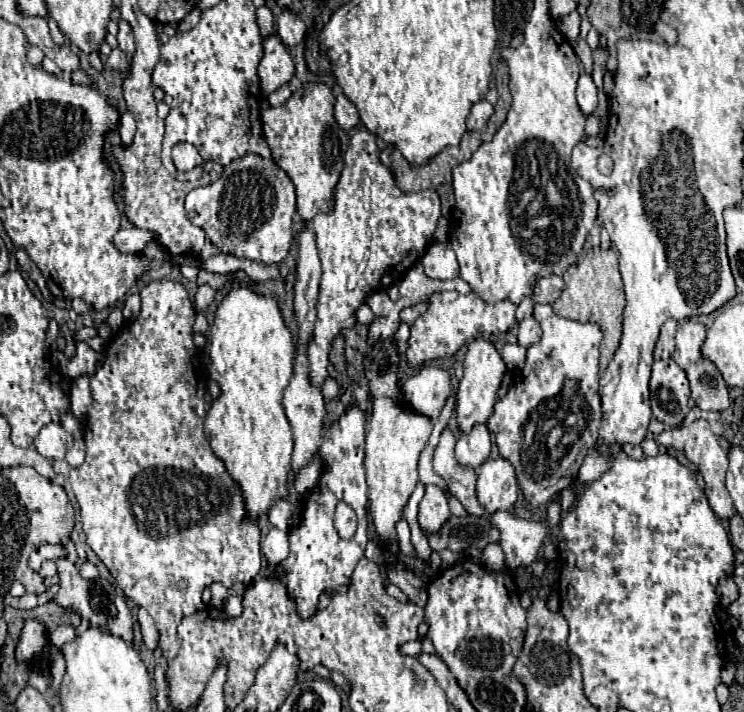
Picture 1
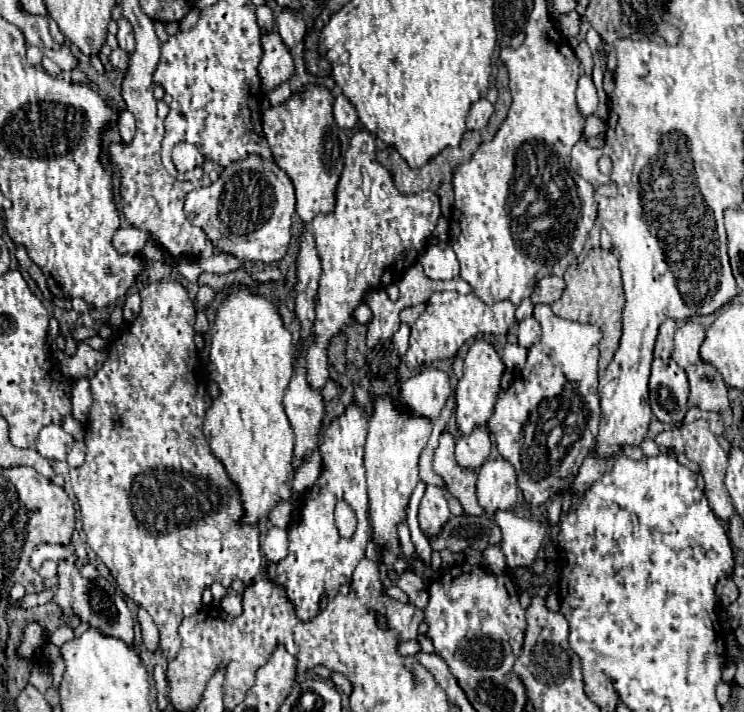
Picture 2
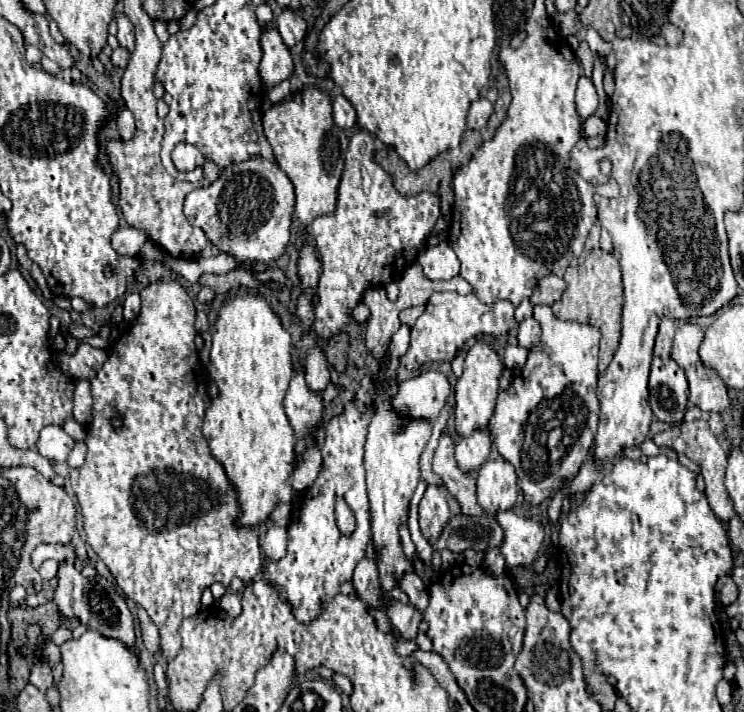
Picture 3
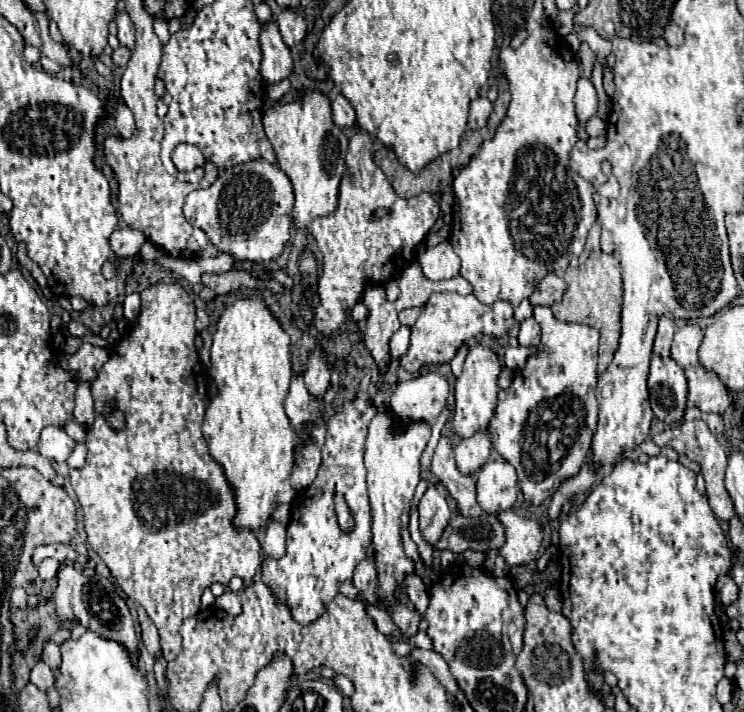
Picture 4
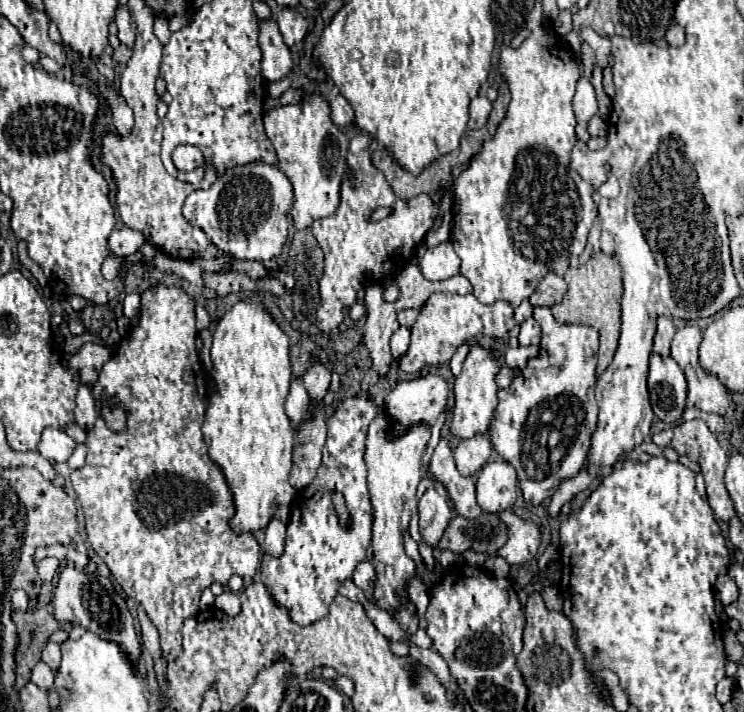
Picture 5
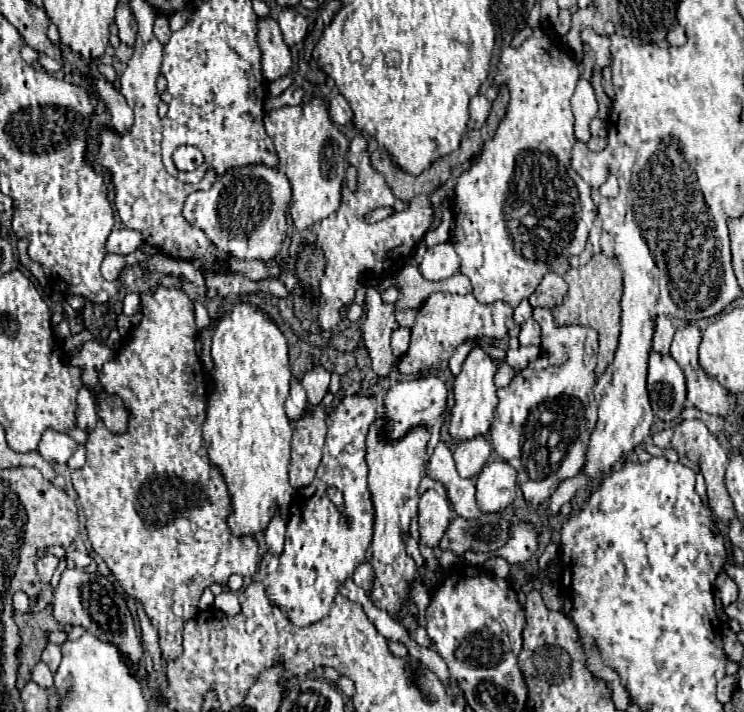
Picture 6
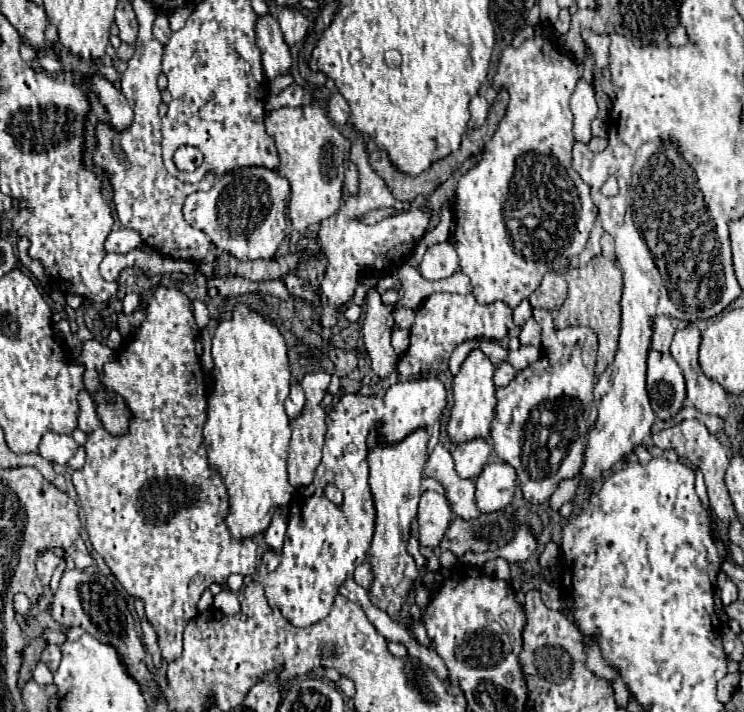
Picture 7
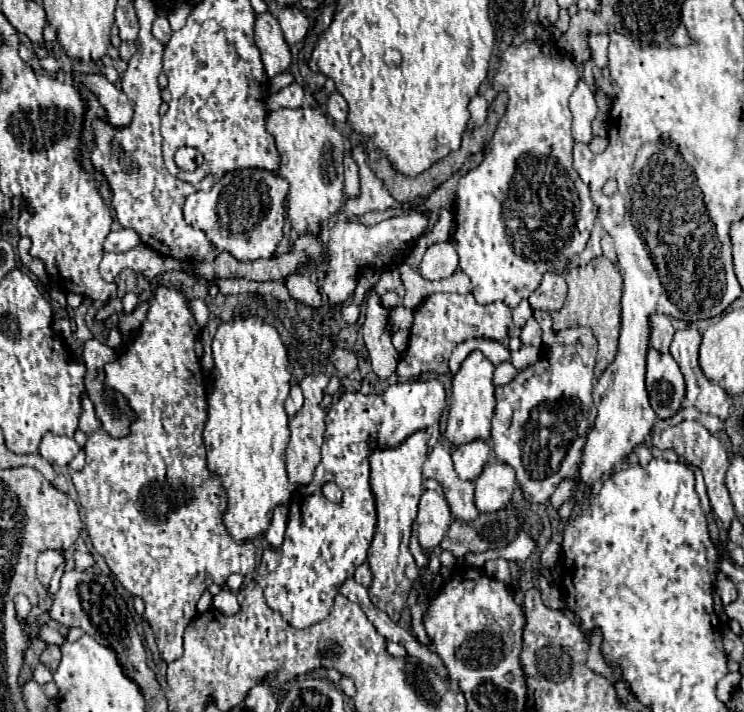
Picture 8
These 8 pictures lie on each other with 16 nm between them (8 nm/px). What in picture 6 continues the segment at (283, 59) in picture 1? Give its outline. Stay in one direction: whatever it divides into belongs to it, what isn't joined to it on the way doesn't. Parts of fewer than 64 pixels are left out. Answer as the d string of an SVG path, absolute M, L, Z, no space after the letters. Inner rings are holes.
M272 16L258 20L258 48L262 50L262 72L268 80L286 76L292 66L290 50L284 44L280 26Z

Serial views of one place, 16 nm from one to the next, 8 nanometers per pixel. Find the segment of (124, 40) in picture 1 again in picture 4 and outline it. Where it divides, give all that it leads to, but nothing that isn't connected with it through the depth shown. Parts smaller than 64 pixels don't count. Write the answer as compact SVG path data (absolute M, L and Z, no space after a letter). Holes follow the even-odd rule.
M120 10L116 14L116 24L118 24L118 40L120 40L120 44L132 50L134 48L134 24L132 24L126 10Z

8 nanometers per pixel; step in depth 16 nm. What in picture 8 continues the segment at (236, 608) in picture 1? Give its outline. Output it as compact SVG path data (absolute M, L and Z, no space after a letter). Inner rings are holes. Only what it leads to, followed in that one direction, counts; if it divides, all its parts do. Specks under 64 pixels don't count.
M222 588L222 590L214 596L212 606L214 606L216 610L220 610L224 616L234 616L234 614L240 610L238 600L236 600L236 594L230 592L228 588Z

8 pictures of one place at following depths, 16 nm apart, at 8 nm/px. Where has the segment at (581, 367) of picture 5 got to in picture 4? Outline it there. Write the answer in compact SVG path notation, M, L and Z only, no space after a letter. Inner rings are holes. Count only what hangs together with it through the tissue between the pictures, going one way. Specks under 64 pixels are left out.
M536 306L534 318L542 328L538 352L526 362L510 388L498 392L498 406L488 432L496 452L516 468L524 500L538 506L564 480L574 478L588 458L598 422L594 388L600 332L586 324L560 322L548 306Z

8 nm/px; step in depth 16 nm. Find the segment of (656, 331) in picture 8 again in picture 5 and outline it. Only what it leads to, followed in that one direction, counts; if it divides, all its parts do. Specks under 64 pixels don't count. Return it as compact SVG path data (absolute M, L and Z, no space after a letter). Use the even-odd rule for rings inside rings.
M660 316L658 322L656 322L656 334L654 334L654 350L660 354L660 356L668 356L670 354L670 344L672 344L672 336L676 332L674 324L670 318L666 316Z

